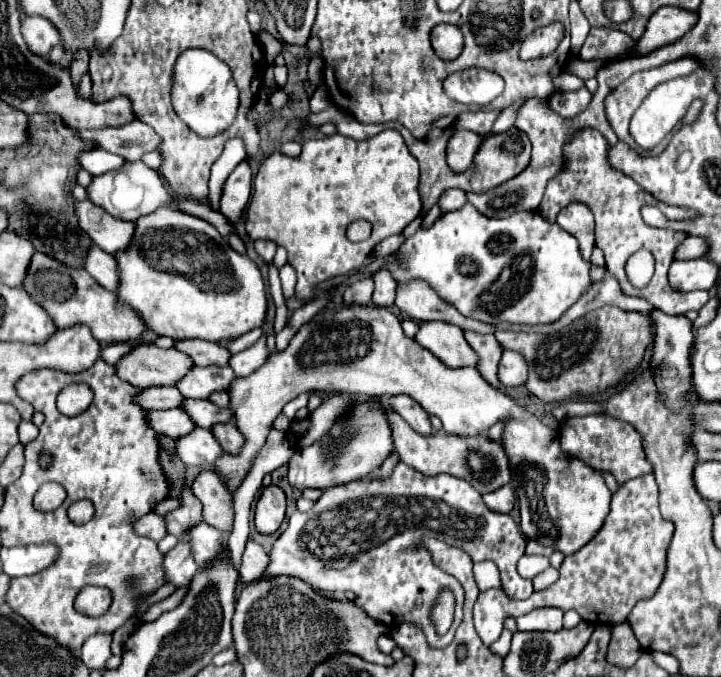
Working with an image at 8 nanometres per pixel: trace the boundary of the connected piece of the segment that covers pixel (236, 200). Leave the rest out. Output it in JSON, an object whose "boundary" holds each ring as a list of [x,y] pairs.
{"boundary":[[[240,162],[236,170],[228,176],[224,190],[222,190],[222,200],[220,200],[220,212],[228,218],[230,224],[236,224],[250,200],[250,190],[252,190],[252,170],[248,162]]]}

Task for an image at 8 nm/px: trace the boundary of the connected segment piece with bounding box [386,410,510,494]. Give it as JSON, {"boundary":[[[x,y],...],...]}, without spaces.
{"boundary":[[[386,410],[388,426],[392,428],[394,450],[398,452],[400,460],[428,476],[436,474],[450,474],[456,478],[468,480],[480,494],[488,494],[498,490],[500,486],[510,482],[510,466],[508,454],[504,452],[504,444],[490,440],[486,434],[480,436],[448,436],[448,434],[430,434],[420,436],[414,432],[398,414]]]}

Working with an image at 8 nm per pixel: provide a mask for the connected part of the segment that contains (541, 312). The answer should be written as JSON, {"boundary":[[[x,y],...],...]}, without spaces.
{"boundary":[[[464,204],[460,210],[452,210],[452,212],[444,212],[436,218],[436,222],[432,226],[420,226],[416,230],[414,236],[410,236],[394,254],[394,260],[382,266],[384,270],[388,270],[392,274],[392,278],[398,284],[406,284],[408,280],[424,280],[430,284],[430,288],[440,294],[442,300],[448,300],[448,304],[452,304],[454,308],[458,308],[464,316],[486,322],[486,324],[500,324],[500,322],[510,322],[510,324],[526,324],[526,326],[534,326],[534,324],[552,324],[556,322],[584,292],[588,292],[588,288],[594,284],[590,278],[590,262],[584,262],[584,258],[580,256],[580,248],[578,242],[572,234],[568,234],[566,230],[562,230],[558,224],[548,222],[546,218],[542,218],[538,212],[516,212],[512,218],[486,218],[484,214],[480,214],[472,204]]]}

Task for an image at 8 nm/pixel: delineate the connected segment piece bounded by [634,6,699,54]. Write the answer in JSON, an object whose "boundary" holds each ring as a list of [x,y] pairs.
{"boundary":[[[676,6],[658,8],[650,16],[646,32],[638,40],[634,52],[648,54],[660,46],[674,44],[676,40],[680,40],[680,36],[684,36],[684,32],[690,32],[696,26],[696,18],[699,18],[696,12],[688,12],[684,8],[676,8]]]}

